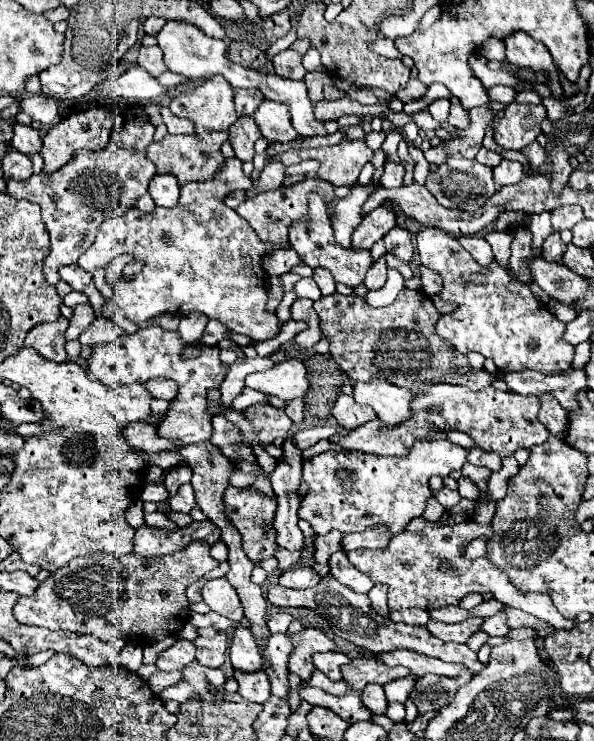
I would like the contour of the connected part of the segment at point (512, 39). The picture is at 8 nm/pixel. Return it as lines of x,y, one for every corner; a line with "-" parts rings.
515,32
505,40
505,48
507,48
507,60
519,68
531,70
531,72
545,72
547,76
547,86
551,90
551,98
553,100
563,100
563,86
557,78
557,66
551,58
551,54
547,52
547,48
533,40
531,36
523,34
523,32

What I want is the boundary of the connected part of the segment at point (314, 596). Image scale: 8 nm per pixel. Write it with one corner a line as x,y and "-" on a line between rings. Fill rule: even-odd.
325,576
315,588
307,588
307,590
291,590
291,588
273,586
273,588
267,590
265,596
277,608
307,606
307,608
315,610
317,614
321,614
321,616
325,616
329,620
329,626
333,628
333,632
339,638
349,640
349,642
353,642
353,644
357,644
361,648
367,648
369,652
389,652
389,650
395,650
395,648
405,648
405,650
413,650
413,652
419,652
419,654
425,654
425,656
439,658
443,662
463,664
475,674
485,668
485,664
479,662
477,652
473,652
467,644
443,642
443,640
431,636
431,632
427,628
409,626
409,624
397,624
393,620
387,620
385,616
379,616
375,610
371,610
367,594
351,592
351,588
339,584
333,576

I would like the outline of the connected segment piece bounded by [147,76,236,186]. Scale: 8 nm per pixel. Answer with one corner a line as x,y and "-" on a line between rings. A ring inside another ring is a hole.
213,76
203,80
201,84
189,88
187,92
181,92
175,96
169,104
171,112
181,118
189,118
195,124
193,136
173,136
167,134
161,142
153,142
147,148
147,158
157,166
159,174
173,174
179,182
179,186
187,182
199,182
209,180
219,164
223,164
221,146
229,136
229,126
236,121
236,110
233,108
233,88
223,76

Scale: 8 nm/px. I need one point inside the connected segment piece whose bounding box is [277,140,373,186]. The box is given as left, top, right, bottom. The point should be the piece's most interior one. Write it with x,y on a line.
341,163

